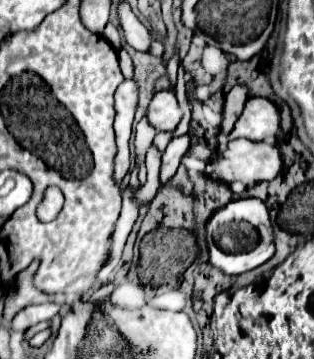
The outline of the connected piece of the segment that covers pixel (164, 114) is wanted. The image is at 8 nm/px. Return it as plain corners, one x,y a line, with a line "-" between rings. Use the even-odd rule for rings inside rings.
159,91
153,95
147,107
149,125
157,131
173,131
181,119
181,107
171,91

